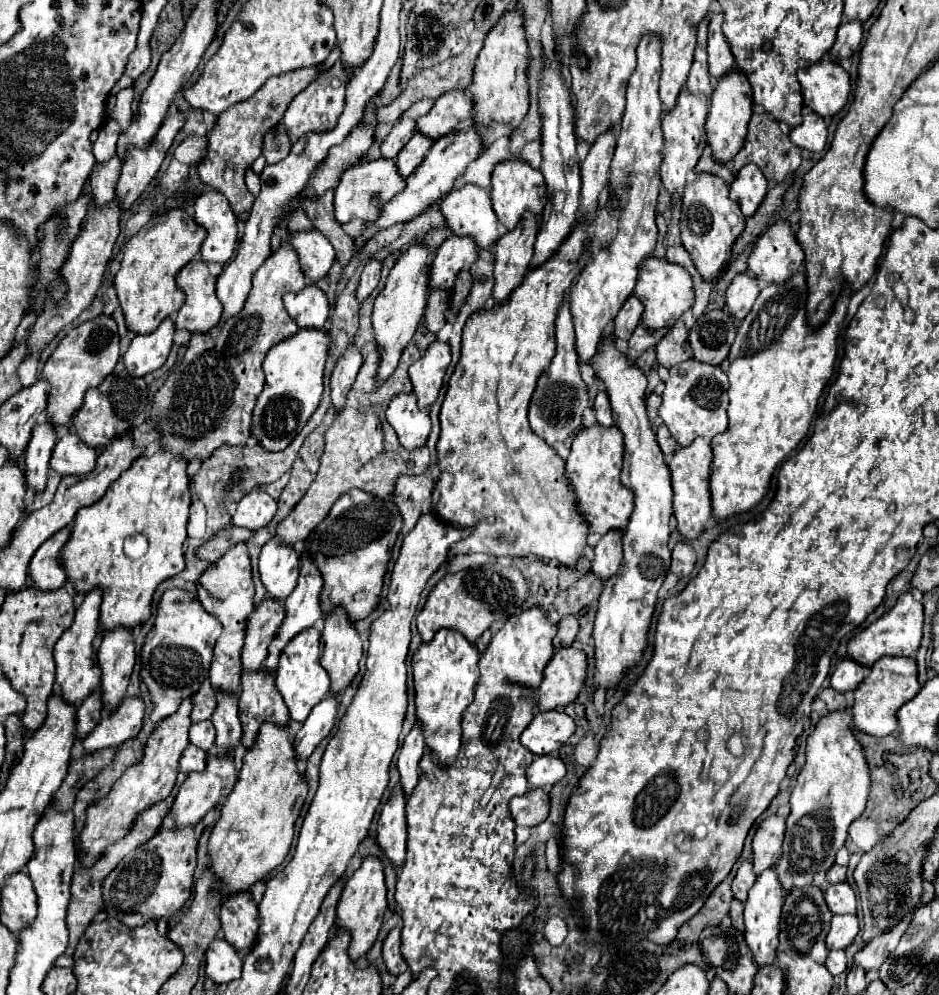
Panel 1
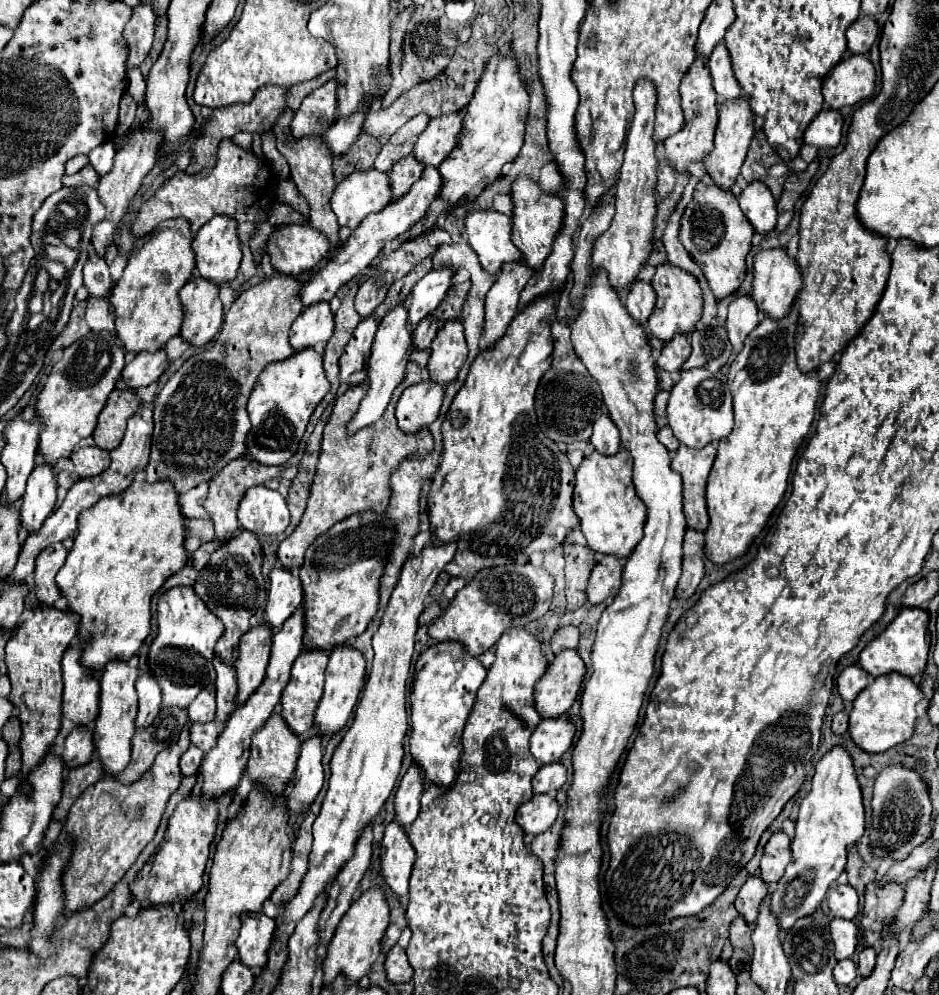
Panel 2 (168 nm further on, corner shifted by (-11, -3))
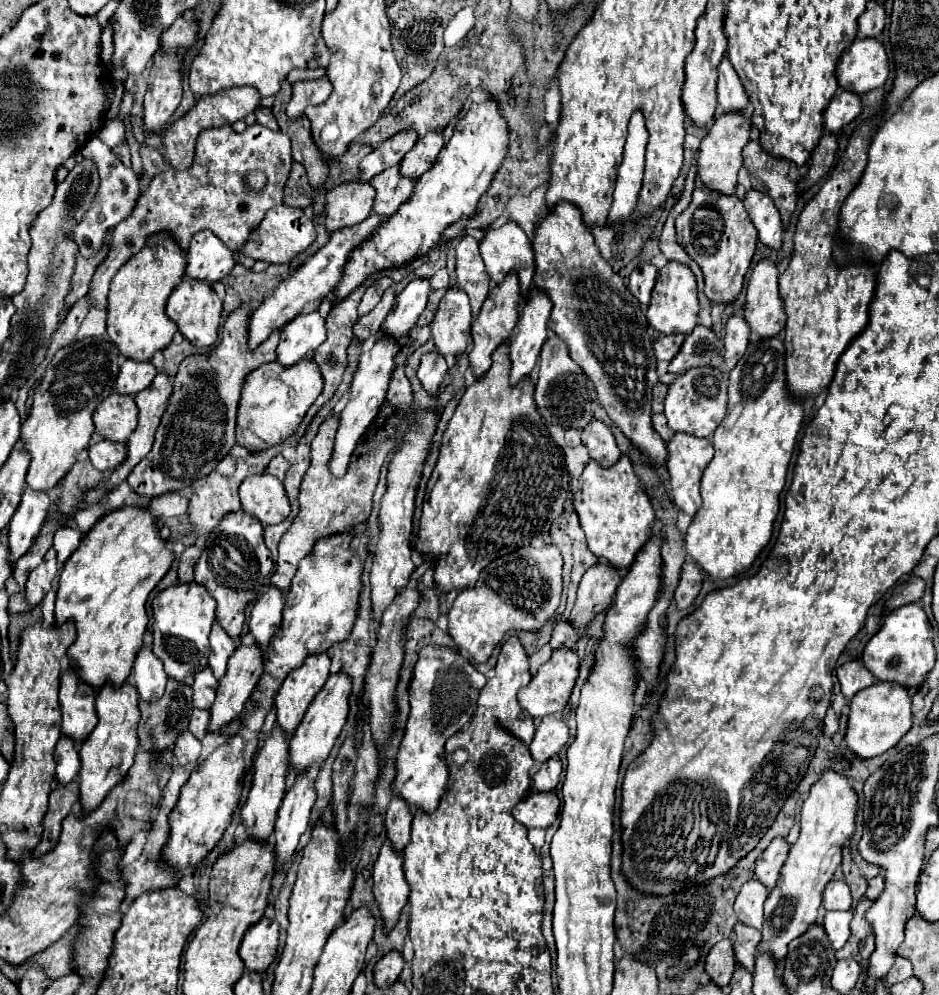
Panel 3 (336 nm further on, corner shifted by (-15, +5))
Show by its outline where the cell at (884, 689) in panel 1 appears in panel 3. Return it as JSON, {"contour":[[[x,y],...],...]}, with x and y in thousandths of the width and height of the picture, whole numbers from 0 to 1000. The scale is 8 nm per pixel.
{"contour":[[[933,684],[924,692],[912,696],[905,705],[901,749],[907,757],[912,757],[918,763],[939,759],[969,735],[971,723],[971,701],[967,696],[967,690],[946,684]]]}

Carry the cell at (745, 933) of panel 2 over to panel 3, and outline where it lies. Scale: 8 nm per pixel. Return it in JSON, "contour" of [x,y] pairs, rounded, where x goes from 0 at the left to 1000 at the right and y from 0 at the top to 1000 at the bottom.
{"contour":[[[782,930],[782,938],[784,938],[784,946],[782,946],[782,960],[784,966],[788,970],[792,970],[797,976],[801,976],[803,970],[803,960],[805,960],[805,952],[812,944],[807,934],[801,934],[797,930]]]}

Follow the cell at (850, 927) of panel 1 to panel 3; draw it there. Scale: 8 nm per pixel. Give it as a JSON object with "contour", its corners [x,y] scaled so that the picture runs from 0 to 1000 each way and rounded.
{"contour":[[[882,916],[878,922],[875,930],[890,956],[897,954],[905,944],[905,926],[907,926],[907,916]]]}

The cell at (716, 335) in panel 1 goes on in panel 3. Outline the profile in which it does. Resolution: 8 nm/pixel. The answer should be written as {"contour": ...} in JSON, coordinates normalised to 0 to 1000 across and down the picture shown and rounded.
{"contour":[[[741,327],[739,333],[731,337],[731,343],[728,343],[724,355],[714,363],[711,373],[728,375],[737,369],[750,369],[763,357],[769,355],[769,347],[771,347],[769,341],[765,341],[758,331],[754,331],[750,327]]]}

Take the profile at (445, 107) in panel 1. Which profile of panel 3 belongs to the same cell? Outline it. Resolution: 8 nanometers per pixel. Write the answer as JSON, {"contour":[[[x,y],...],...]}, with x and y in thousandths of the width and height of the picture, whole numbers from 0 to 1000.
{"contour":[[[460,132],[454,134],[454,138],[449,138],[428,160],[426,164],[426,172],[435,178],[447,178],[449,174],[454,174],[460,164],[464,162],[469,150],[473,148],[475,140],[473,140],[473,132]]]}

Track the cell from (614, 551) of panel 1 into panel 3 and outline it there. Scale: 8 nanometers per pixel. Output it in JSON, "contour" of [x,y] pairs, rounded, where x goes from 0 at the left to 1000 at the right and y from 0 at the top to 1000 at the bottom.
{"contour":[[[639,564],[630,568],[616,590],[616,602],[607,616],[607,626],[613,632],[620,632],[624,626],[633,622],[635,616],[647,612],[654,604],[654,596],[660,588],[660,574],[647,564]]]}

